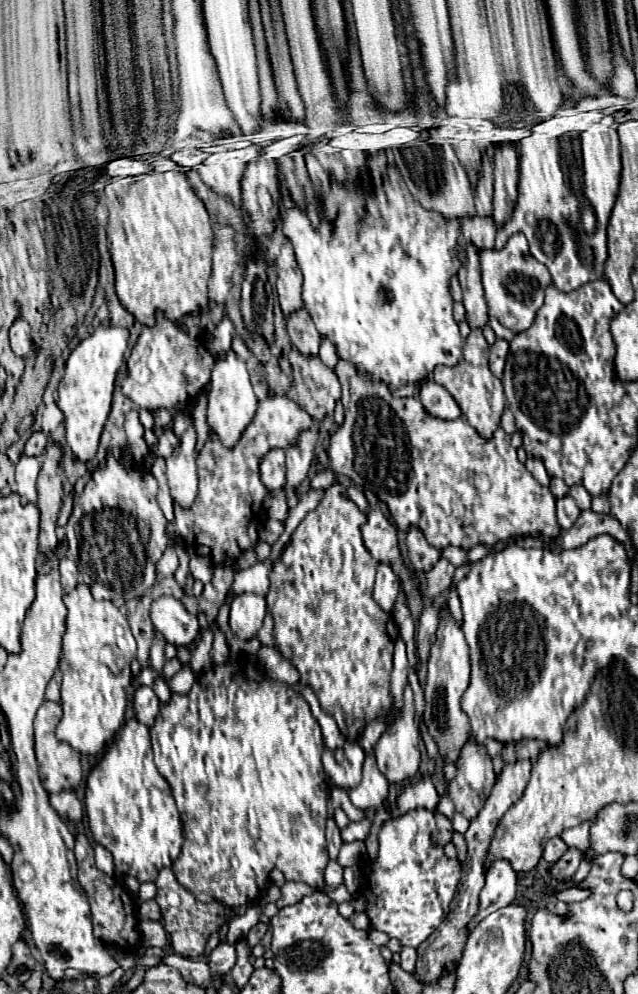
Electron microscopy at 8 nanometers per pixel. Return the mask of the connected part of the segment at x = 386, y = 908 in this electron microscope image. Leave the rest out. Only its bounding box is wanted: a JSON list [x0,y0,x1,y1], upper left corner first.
[361,809,461,947]

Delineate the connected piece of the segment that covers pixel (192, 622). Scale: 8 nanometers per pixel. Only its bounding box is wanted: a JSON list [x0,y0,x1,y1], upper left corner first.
[149,597,199,645]

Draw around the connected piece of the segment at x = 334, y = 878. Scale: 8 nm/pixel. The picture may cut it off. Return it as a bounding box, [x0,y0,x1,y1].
[325,861,343,893]

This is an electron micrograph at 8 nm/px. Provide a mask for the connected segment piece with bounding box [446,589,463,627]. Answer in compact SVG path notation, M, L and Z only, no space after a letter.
M456 589L449 590L447 593L448 606L452 613L452 616L455 618L459 627L462 627L463 623L463 614L461 609L461 604L459 600L458 593Z

